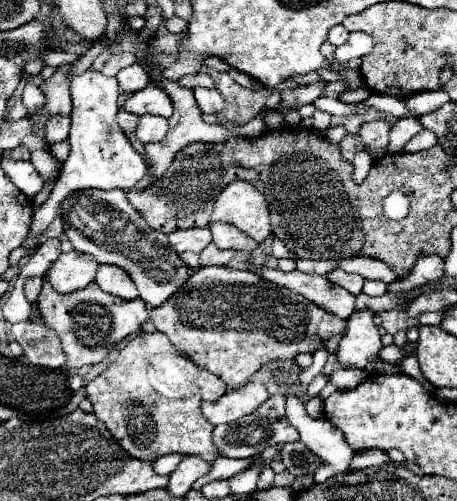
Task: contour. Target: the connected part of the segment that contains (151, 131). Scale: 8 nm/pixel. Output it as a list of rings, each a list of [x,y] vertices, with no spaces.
[[[153,114],[139,116],[139,124],[137,124],[137,130],[135,130],[135,136],[143,144],[161,142],[165,138],[165,134],[167,134],[167,118],[153,116]]]

